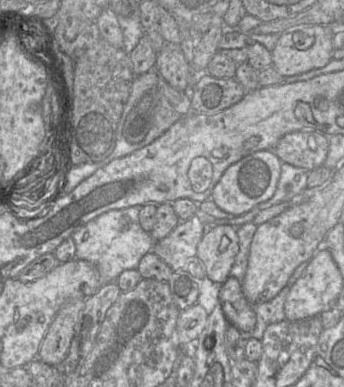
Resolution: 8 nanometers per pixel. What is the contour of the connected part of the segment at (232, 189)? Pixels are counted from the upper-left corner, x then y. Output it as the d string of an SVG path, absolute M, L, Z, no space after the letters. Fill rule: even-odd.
M260 150L230 165L214 186L210 199L223 211L239 216L269 200L275 193L281 174L281 160L273 150Z

